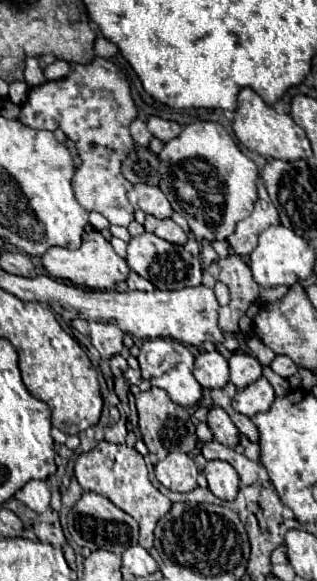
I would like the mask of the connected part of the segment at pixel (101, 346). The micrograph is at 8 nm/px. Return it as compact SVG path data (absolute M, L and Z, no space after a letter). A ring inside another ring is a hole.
M74 319L72 327L78 329L82 335L90 337L92 345L98 349L100 357L108 361L110 357L118 355L122 351L122 331L120 327L112 323L98 323L98 321L84 321L84 319Z

